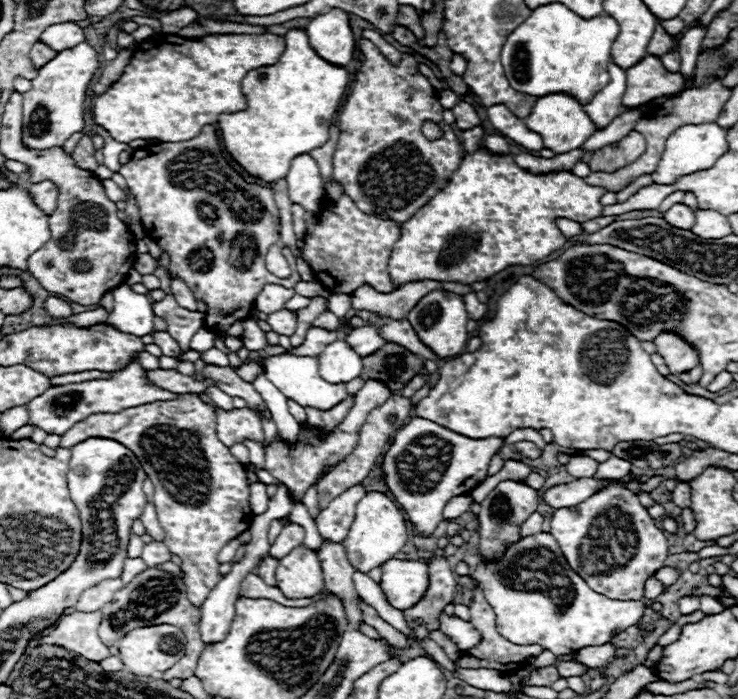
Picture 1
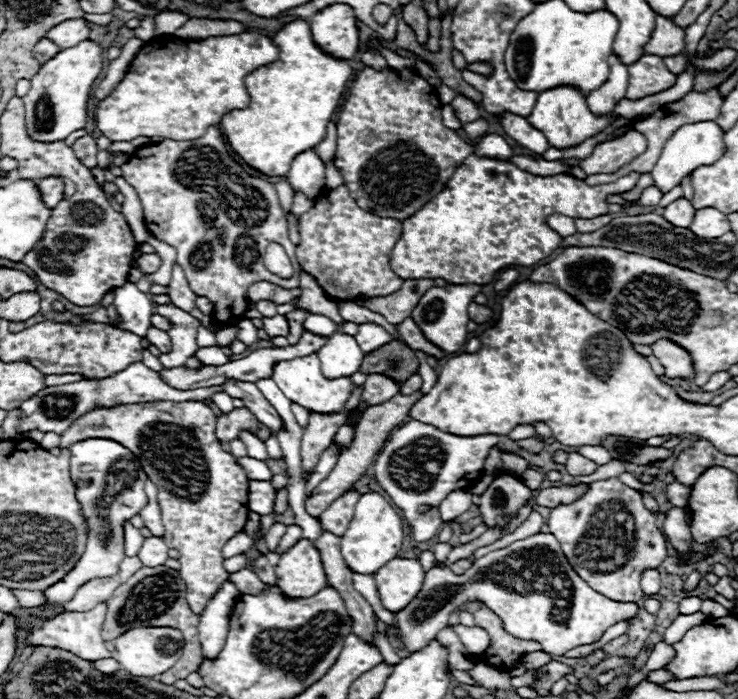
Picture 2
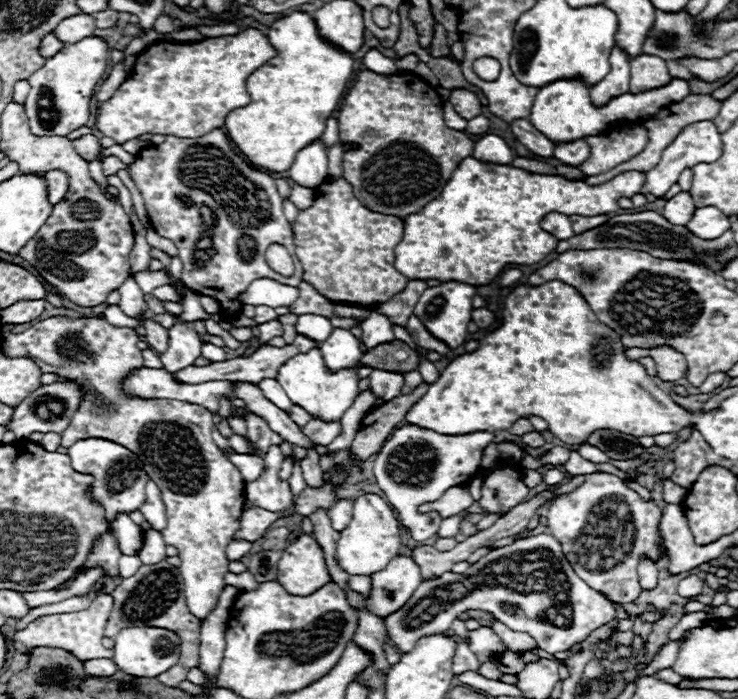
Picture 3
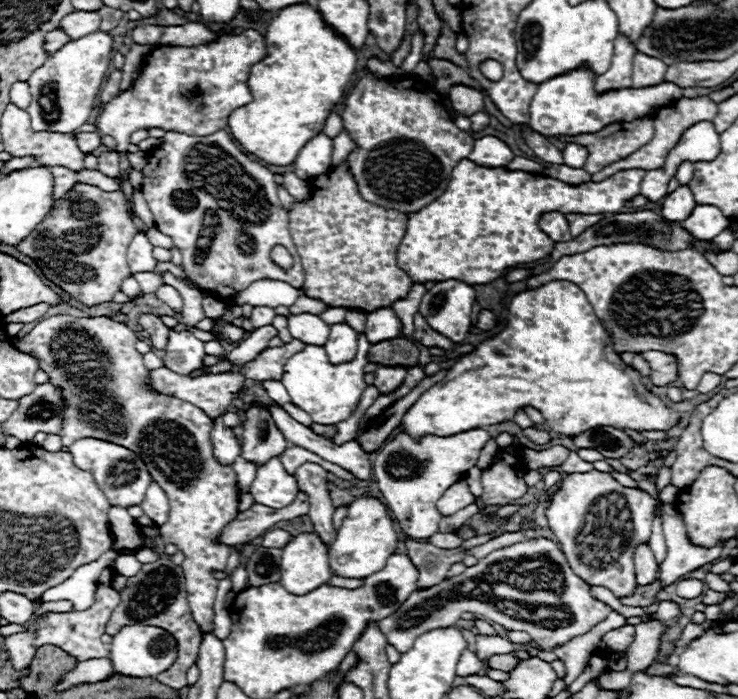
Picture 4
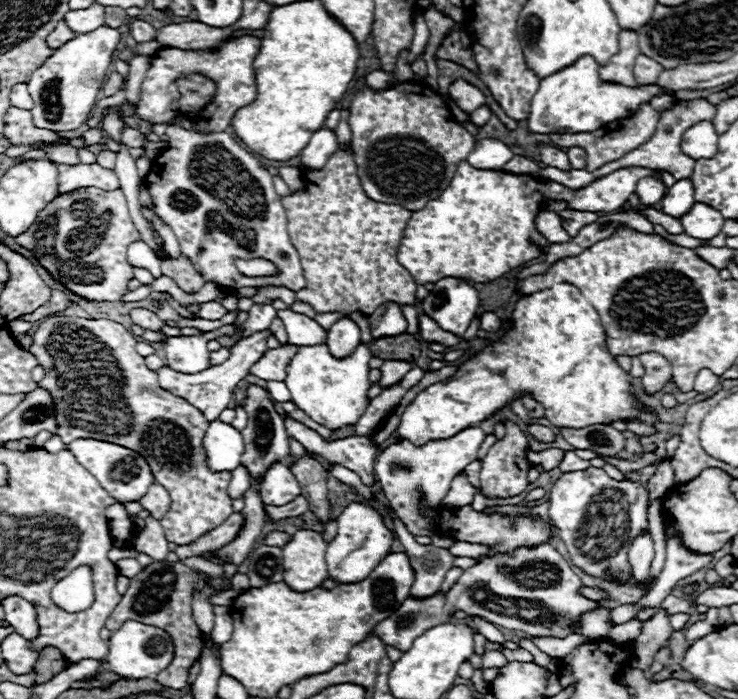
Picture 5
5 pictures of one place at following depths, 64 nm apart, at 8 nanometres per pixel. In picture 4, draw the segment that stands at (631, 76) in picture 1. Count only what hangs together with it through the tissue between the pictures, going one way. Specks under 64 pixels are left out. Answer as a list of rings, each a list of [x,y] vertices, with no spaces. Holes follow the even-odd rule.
[[[636,54],[634,64],[632,64],[632,78],[634,78],[634,88],[646,88],[660,84],[666,72],[666,64],[658,62],[656,58],[650,58],[646,54]]]

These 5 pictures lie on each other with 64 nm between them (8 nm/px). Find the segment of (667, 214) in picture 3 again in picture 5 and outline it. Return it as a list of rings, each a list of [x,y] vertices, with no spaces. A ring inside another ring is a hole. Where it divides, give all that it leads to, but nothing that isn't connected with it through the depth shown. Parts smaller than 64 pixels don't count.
[[[682,178],[678,180],[674,186],[670,186],[660,202],[662,212],[680,218],[686,210],[690,210],[690,206],[694,206],[694,186],[690,178]]]

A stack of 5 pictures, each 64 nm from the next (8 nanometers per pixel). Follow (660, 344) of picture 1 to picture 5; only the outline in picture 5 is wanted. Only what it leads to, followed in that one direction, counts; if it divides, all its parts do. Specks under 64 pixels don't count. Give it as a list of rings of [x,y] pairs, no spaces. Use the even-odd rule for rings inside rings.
[[[642,354],[640,362],[644,366],[644,376],[642,376],[642,390],[644,394],[656,394],[662,390],[666,382],[670,382],[670,362],[662,358],[660,354]]]

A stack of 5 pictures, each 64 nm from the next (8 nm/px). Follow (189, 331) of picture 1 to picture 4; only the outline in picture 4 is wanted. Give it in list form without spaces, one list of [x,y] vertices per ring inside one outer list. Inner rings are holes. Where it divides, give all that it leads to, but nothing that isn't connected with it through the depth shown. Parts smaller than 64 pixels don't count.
[[[170,332],[164,352],[164,366],[174,372],[190,374],[204,366],[204,342],[190,332]]]

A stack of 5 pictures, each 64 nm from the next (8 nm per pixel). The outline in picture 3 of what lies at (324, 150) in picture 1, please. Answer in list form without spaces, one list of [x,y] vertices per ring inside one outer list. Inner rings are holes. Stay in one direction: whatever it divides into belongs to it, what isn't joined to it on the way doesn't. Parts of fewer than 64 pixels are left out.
[[[334,116],[326,124],[326,130],[322,134],[322,140],[326,142],[326,146],[332,146],[338,140],[338,120]]]

